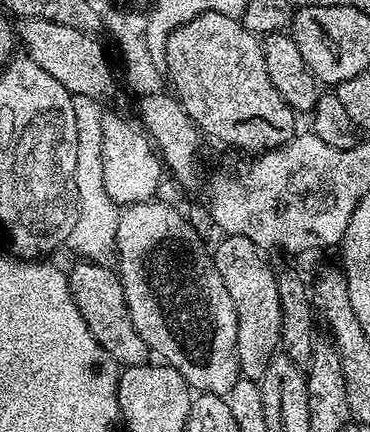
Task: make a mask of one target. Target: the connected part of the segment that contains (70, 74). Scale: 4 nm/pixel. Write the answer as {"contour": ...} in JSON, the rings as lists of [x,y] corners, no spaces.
{"contour":[[[28,17],[19,19],[16,24],[16,36],[24,47],[25,55],[30,57],[32,62],[36,62],[36,66],[40,66],[40,70],[48,70],[48,74],[52,74],[52,78],[56,78],[56,82],[60,82],[60,86],[64,86],[70,91],[71,96],[81,98],[87,96],[90,100],[110,100],[114,96],[114,72],[110,69],[110,64],[106,61],[106,52],[102,49],[102,44],[97,40],[97,35],[91,34],[89,31],[73,29],[71,26],[60,25],[58,22],[46,21],[40,17]]]}

